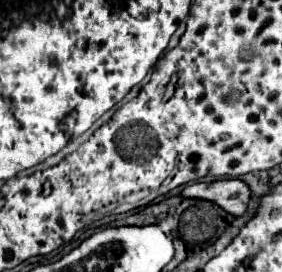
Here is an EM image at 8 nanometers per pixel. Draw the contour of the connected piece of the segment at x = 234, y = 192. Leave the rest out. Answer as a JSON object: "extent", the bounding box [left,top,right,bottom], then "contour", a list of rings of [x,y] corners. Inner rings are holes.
{"extent":[182,178,250,216],"contour":[[[220,178],[214,182],[196,182],[188,184],[182,190],[182,196],[186,198],[204,198],[220,208],[224,208],[228,214],[242,216],[248,210],[250,204],[250,186],[242,182],[240,178]]]}

